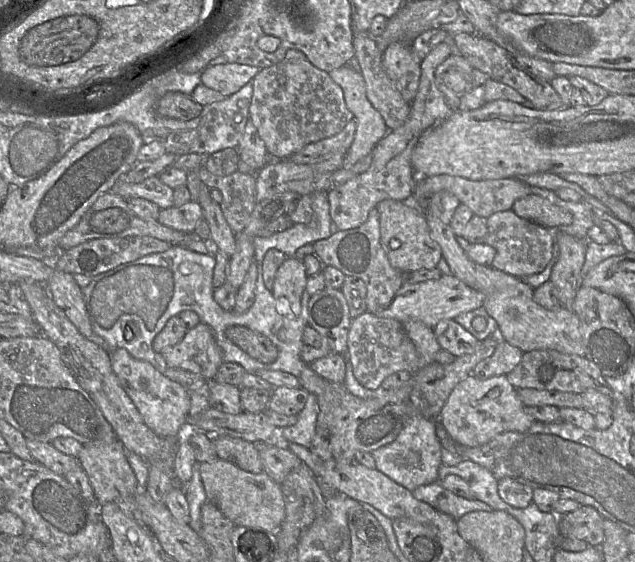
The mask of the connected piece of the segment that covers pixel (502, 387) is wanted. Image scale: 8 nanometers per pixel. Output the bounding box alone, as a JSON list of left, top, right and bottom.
[434,375,536,447]

